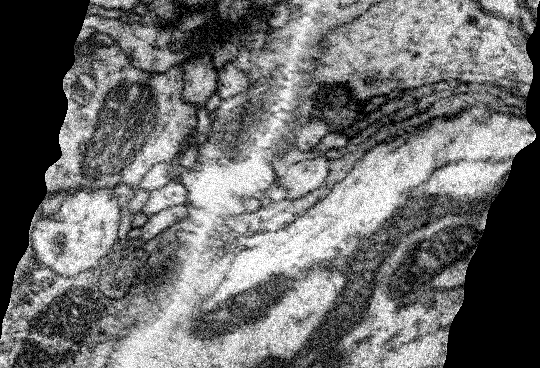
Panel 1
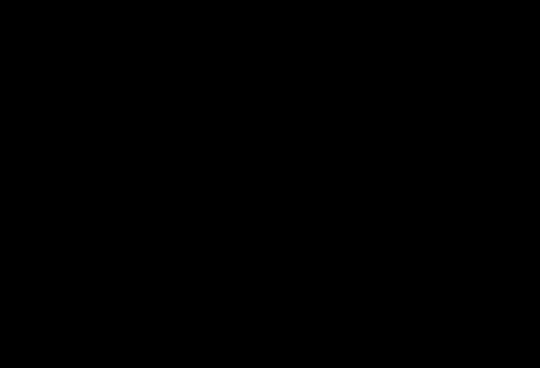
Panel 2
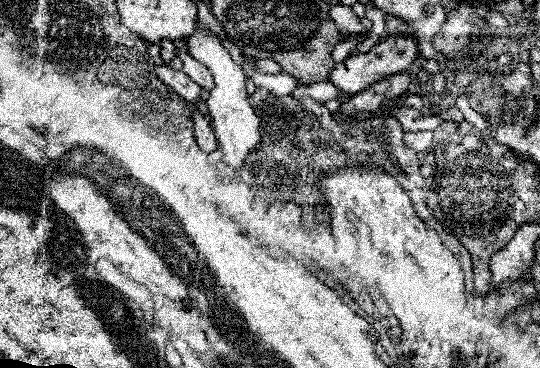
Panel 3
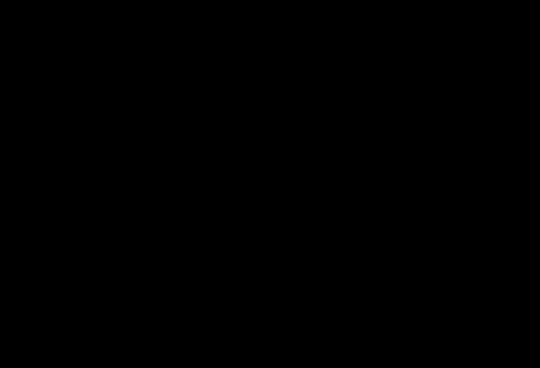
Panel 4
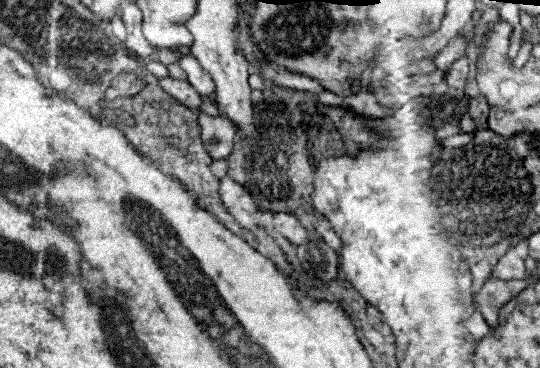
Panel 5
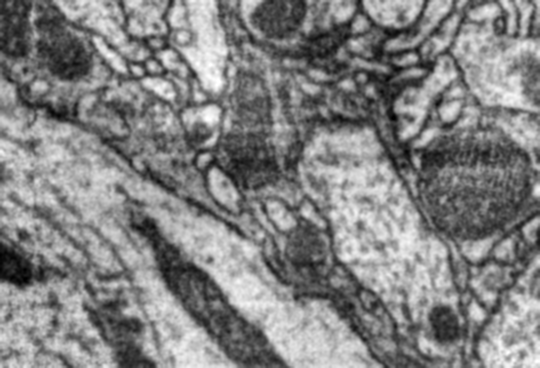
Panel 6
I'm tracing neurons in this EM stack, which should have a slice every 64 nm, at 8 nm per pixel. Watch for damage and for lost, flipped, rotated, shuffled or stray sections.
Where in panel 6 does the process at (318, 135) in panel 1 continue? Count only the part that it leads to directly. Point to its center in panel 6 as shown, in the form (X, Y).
(284, 219)

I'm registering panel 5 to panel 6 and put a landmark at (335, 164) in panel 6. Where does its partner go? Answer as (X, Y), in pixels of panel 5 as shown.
(347, 180)

